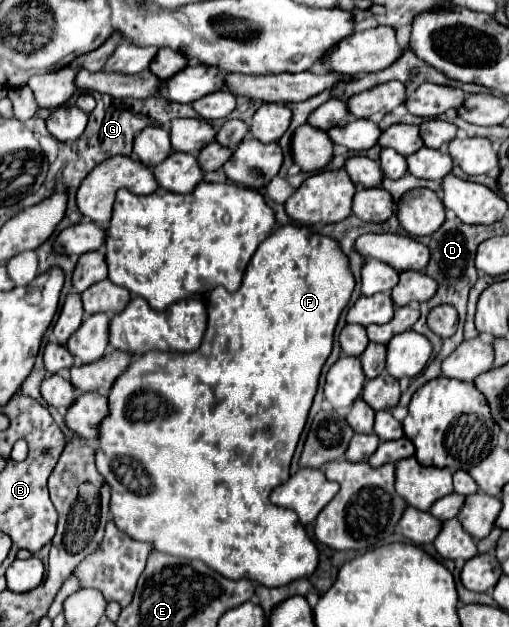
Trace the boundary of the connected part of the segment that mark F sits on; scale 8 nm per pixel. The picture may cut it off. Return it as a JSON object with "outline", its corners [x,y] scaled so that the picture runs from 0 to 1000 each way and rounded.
{"outline":[[[552,360],[544,364],[497,405],[473,459],[466,466],[446,466],[442,459],[422,459],[411,469],[407,485],[407,526],[399,536],[395,552],[383,561],[371,565],[344,565],[344,561],[289,561],[250,584],[250,590],[226,606],[214,625],[214,660],[194,676],[194,715],[187,721],[187,740],[194,756],[206,762],[206,772],[218,781],[218,801],[214,817],[218,829],[234,845],[253,852],[265,861],[301,864],[308,868],[312,880],[356,887],[356,890],[379,890],[399,893],[407,903],[426,909],[430,915],[454,922],[454,925],[505,925],[509,931],[525,938],[556,935],[572,925],[599,922],[615,915],[627,896],[627,884],[619,868],[603,858],[599,842],[587,836],[583,820],[548,810],[528,801],[528,788],[540,775],[556,772],[568,762],[568,740],[580,721],[580,711],[587,705],[587,695],[595,689],[607,651],[615,644],[615,632],[623,625],[627,596],[631,587],[650,565],[654,555],[654,526],[666,510],[666,501],[682,488],[690,466],[697,459],[694,437],[686,431],[682,408],[670,402],[658,383],[642,376],[627,376],[619,370],[607,370],[603,364],[587,360]]]}

